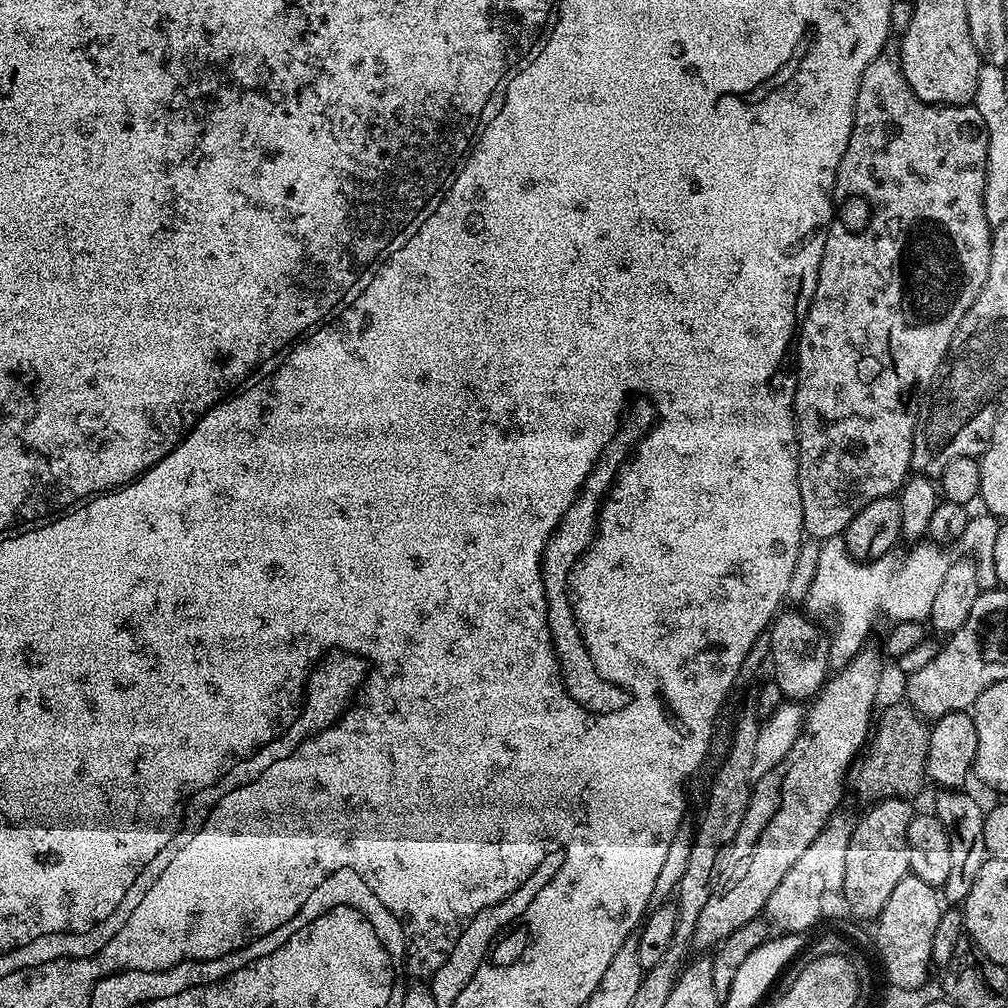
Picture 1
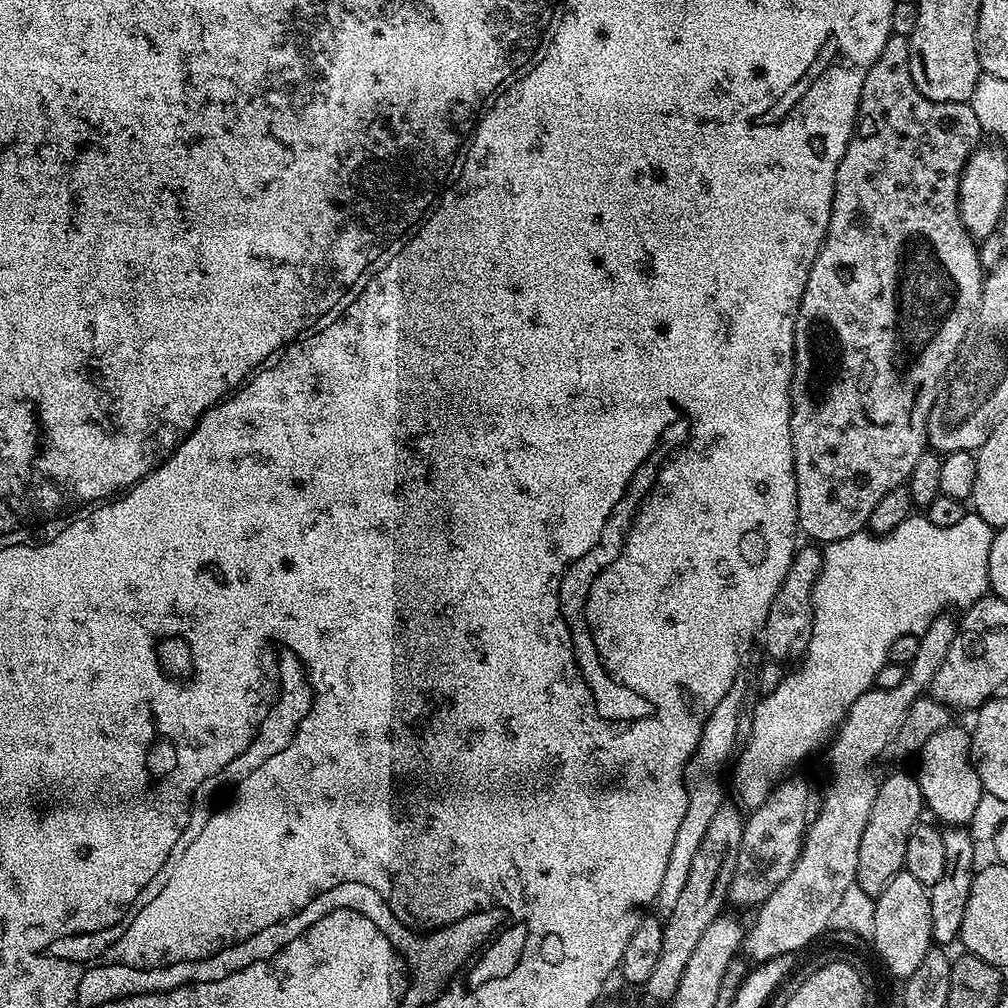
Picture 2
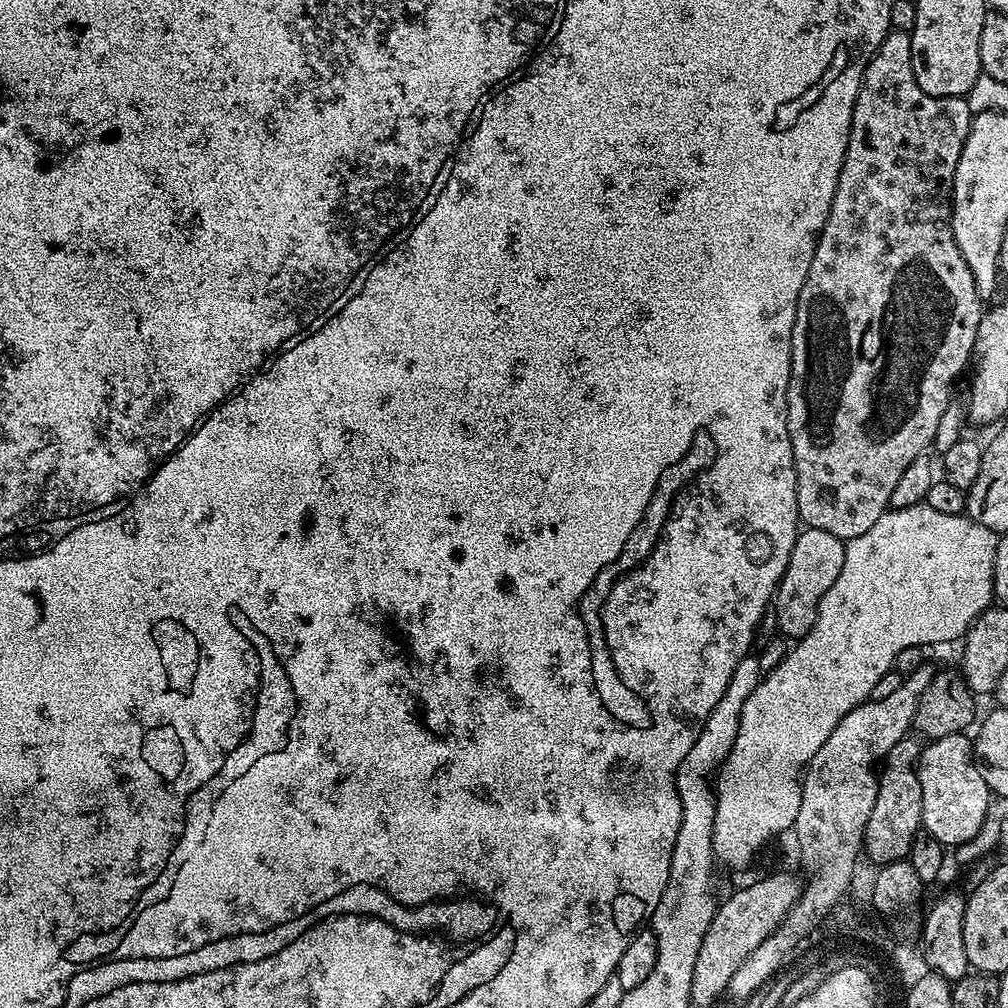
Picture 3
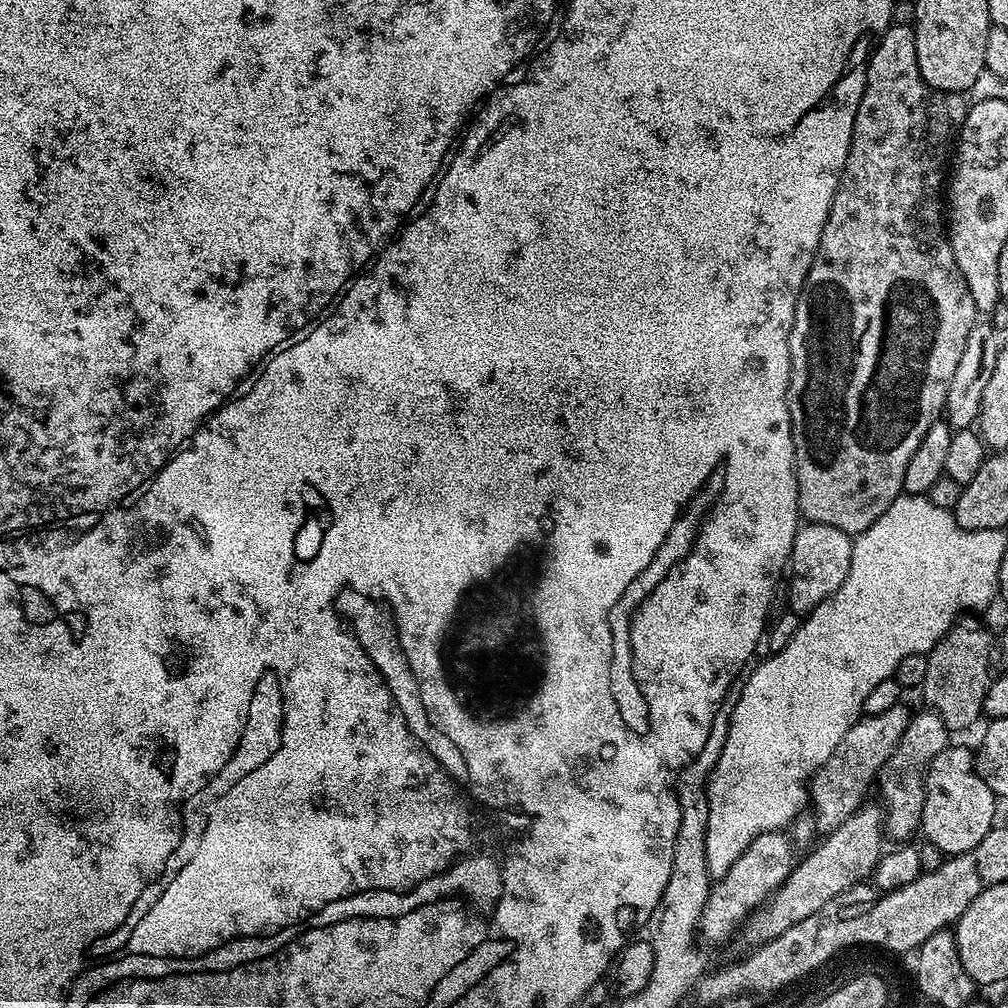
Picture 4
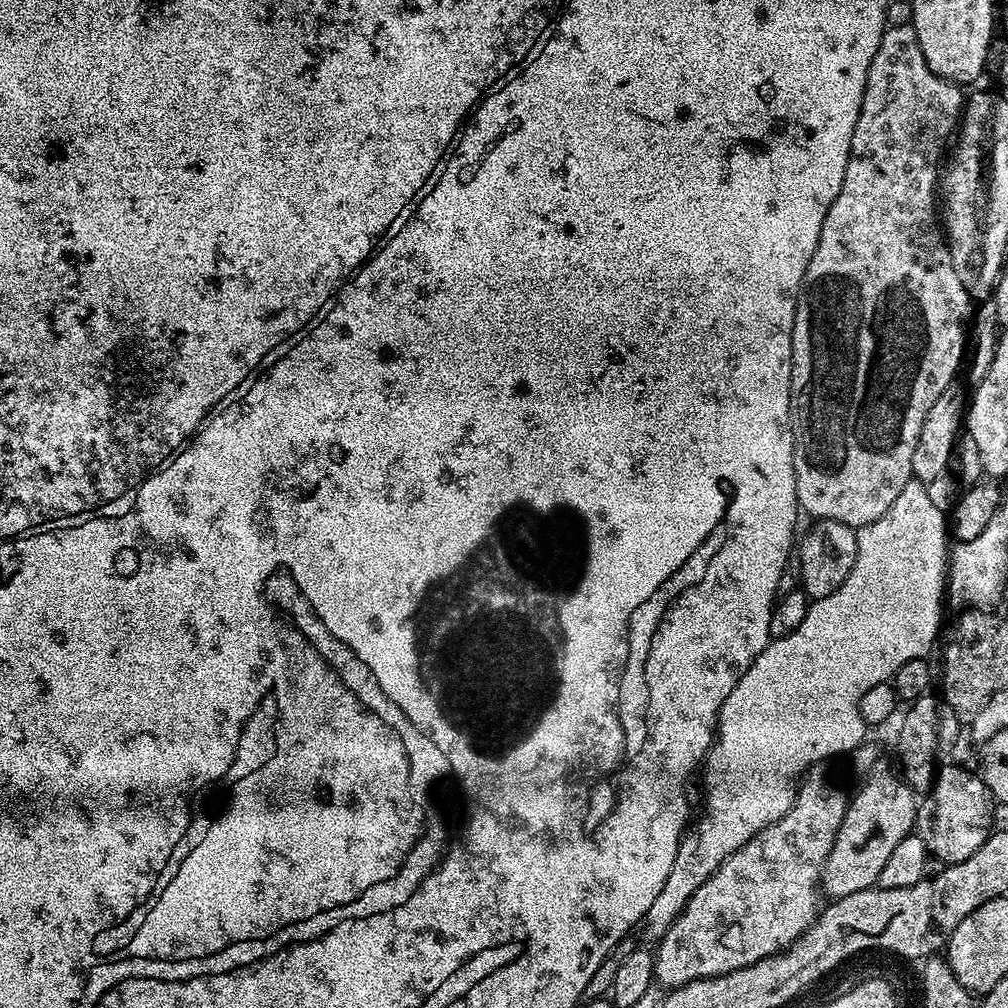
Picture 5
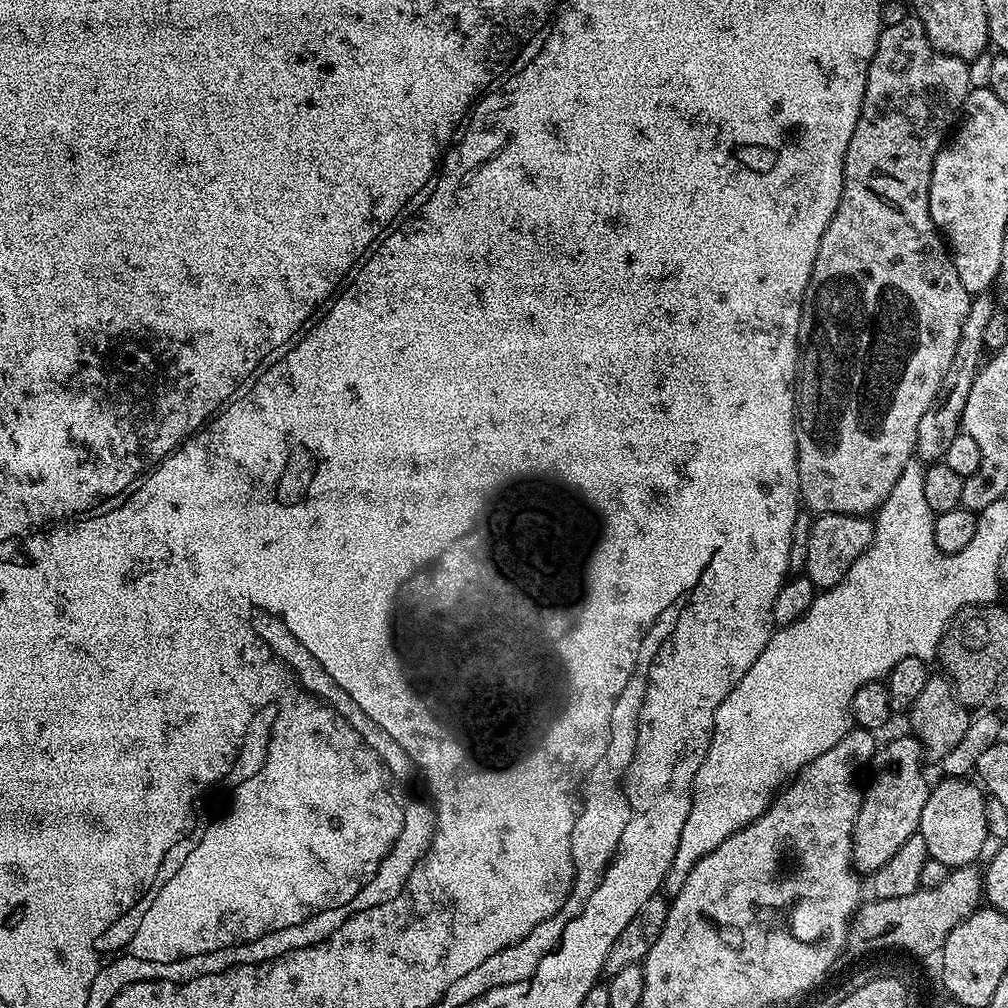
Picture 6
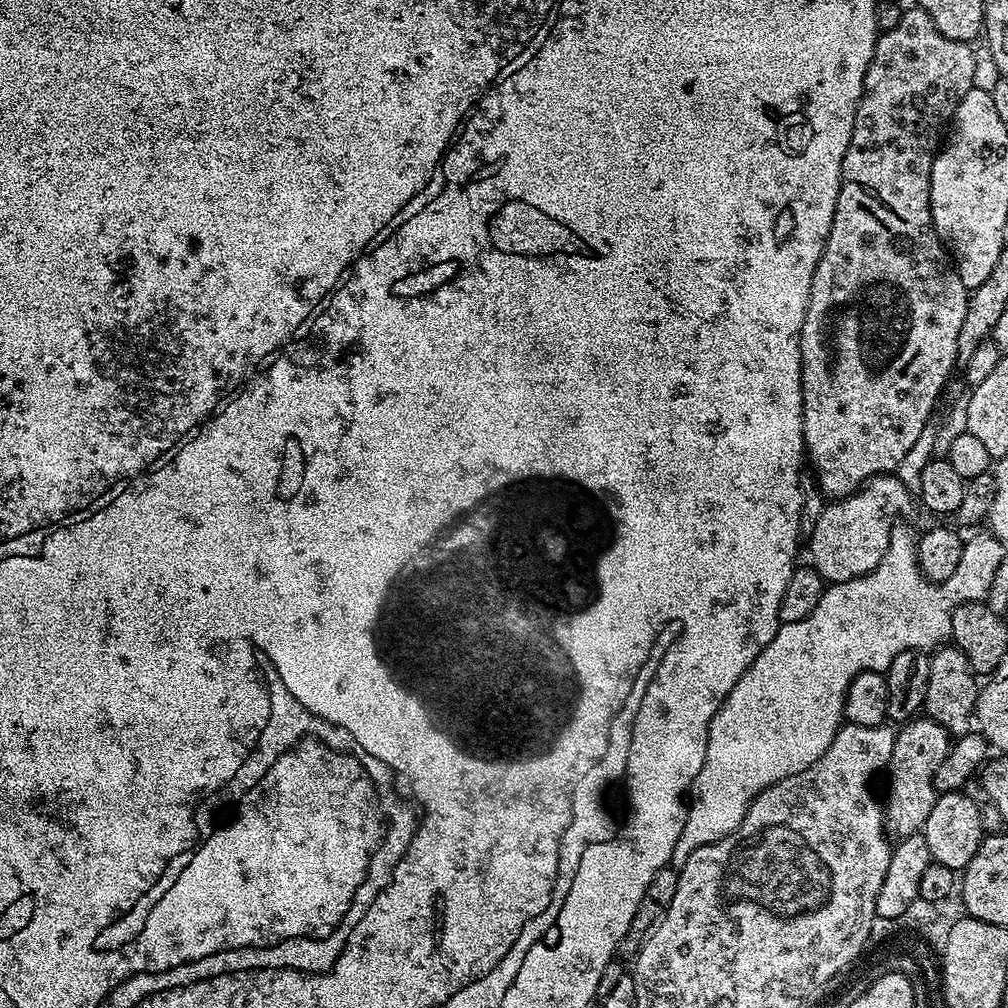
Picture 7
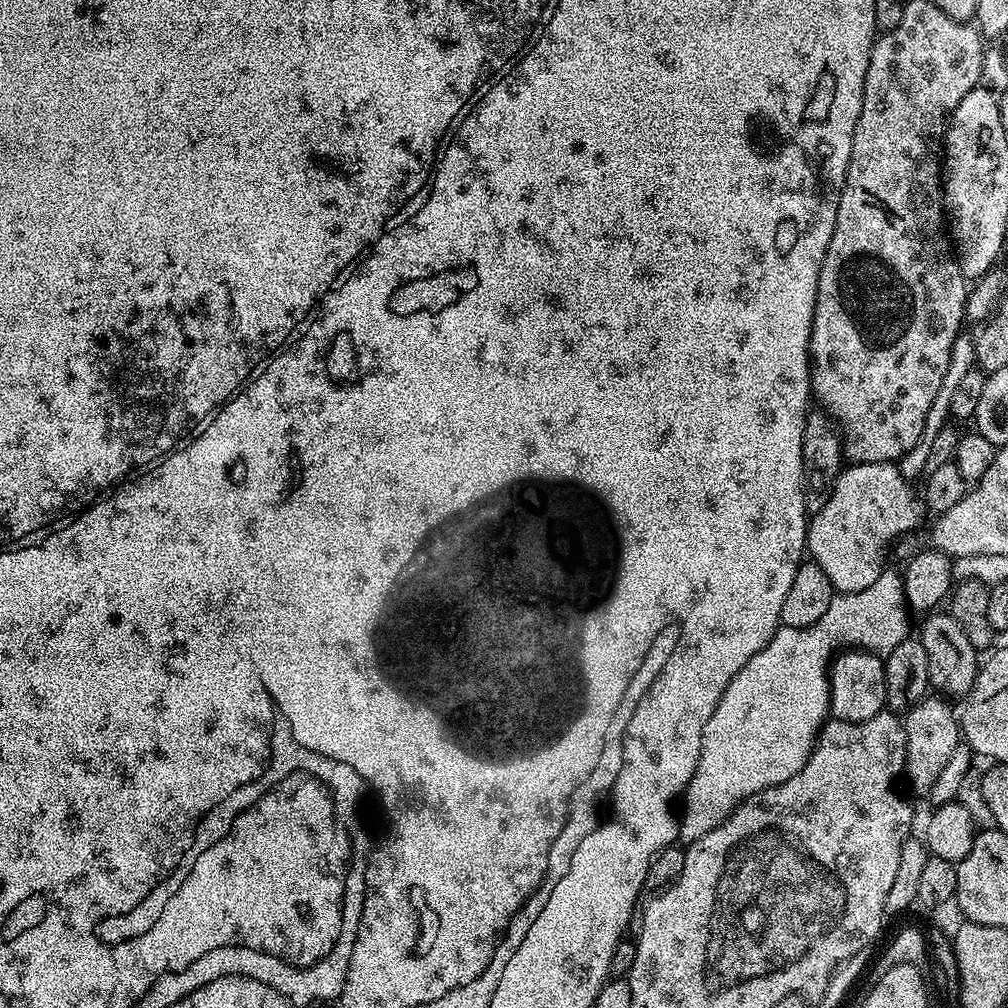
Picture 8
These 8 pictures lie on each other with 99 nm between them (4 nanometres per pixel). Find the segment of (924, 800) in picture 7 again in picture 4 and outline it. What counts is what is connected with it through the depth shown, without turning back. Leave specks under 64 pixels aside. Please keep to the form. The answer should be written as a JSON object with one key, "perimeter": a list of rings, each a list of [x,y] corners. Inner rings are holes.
{"perimeter":[[[865,802],[855,814],[846,818],[842,826],[827,833],[823,837],[824,841],[821,839],[797,863],[784,885],[777,888],[763,907],[747,921],[748,936],[756,940],[752,942],[761,945],[778,938],[778,934],[786,934],[792,924],[802,922],[802,918],[810,918],[810,914],[818,914],[818,910],[822,910],[826,902],[838,898],[838,894],[848,888],[867,881],[875,873],[876,863],[880,861],[886,848],[886,833],[883,807],[879,803],[872,803]]]}

